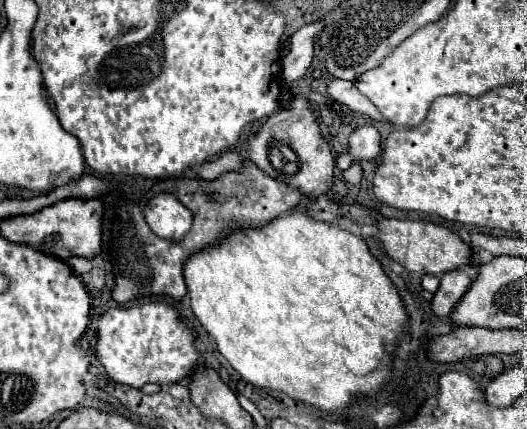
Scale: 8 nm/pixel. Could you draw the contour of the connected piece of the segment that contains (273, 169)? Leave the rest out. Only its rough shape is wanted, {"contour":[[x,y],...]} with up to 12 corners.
{"contour":[[303,95],[271,115],[249,159],[311,201],[335,155]]}

